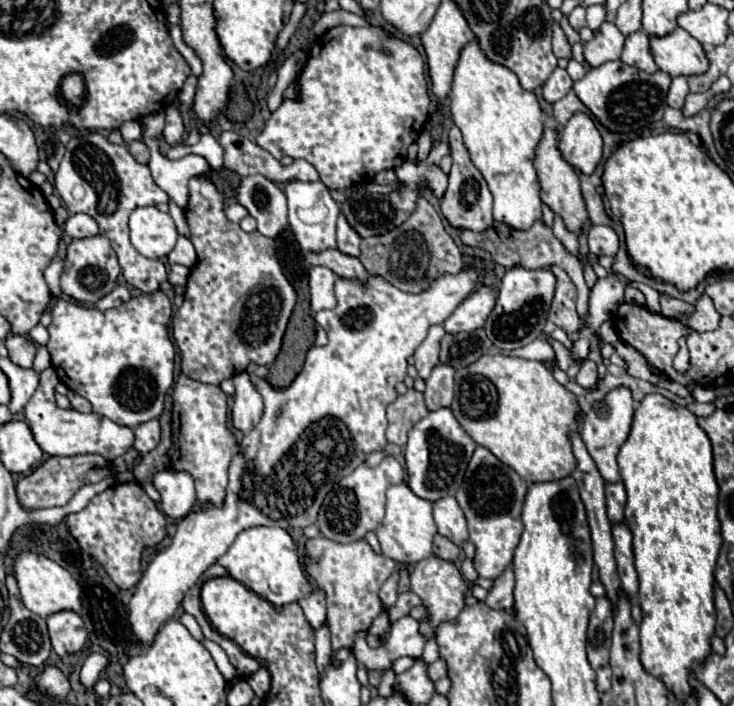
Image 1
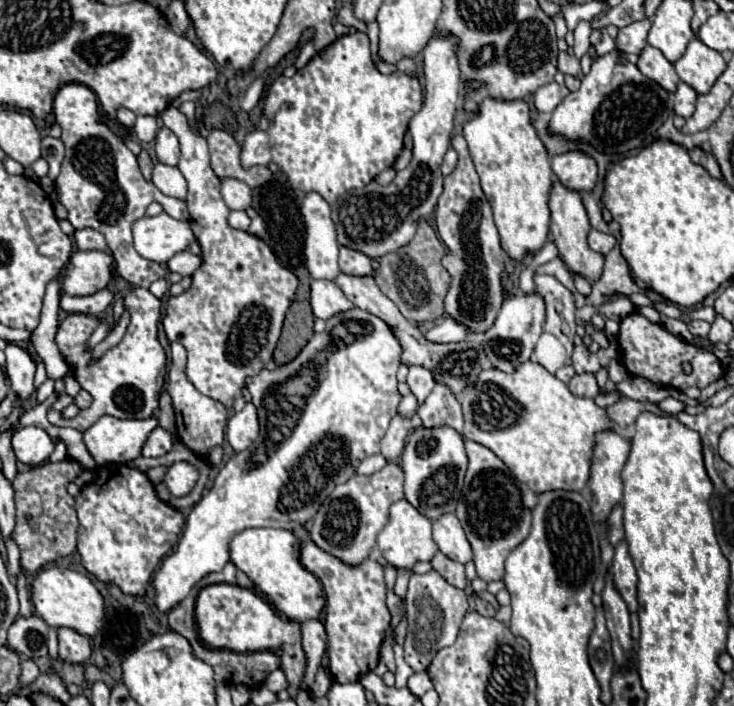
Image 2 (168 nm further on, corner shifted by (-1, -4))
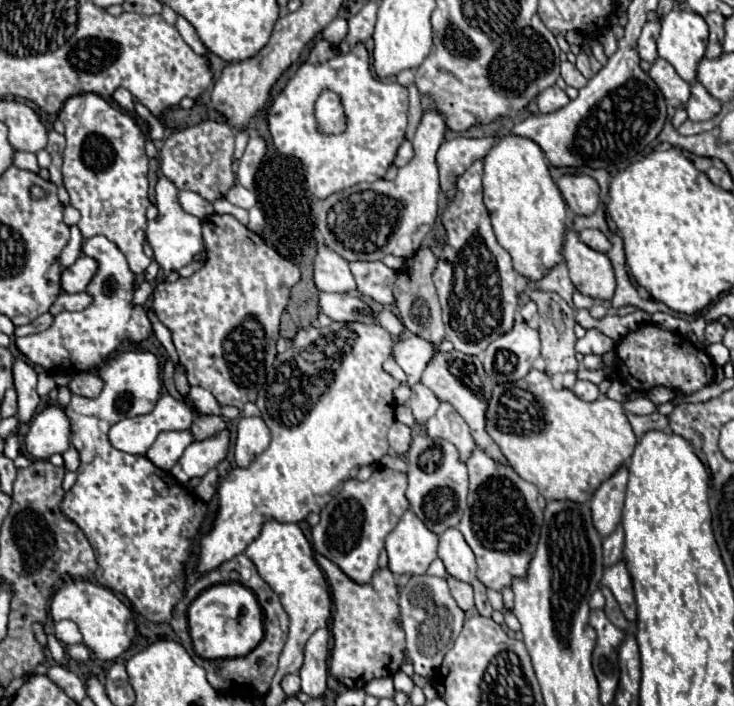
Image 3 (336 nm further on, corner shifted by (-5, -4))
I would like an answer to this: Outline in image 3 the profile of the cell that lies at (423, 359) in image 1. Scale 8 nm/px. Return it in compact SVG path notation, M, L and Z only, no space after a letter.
M418 383L418 385L412 387L412 397L408 399L408 407L412 409L414 419L416 419L422 427L426 427L426 419L430 419L430 417L436 413L438 405L440 405L438 397L436 397L426 385Z

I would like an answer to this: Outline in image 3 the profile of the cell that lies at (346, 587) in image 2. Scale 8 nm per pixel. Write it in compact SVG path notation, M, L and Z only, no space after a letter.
M316 553L316 561L328 579L334 601L334 649L330 673L350 689L362 689L372 679L394 675L406 661L404 631L398 623L398 587L394 575L388 569L380 569L374 573L370 583L358 585L348 579L330 559Z

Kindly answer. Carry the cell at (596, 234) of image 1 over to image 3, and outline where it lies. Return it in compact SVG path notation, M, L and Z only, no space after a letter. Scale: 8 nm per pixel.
M582 229L578 233L578 237L582 239L582 243L586 243L590 249L600 251L600 253L608 253L608 249L612 247L612 243L606 239L604 233L596 231L596 229Z

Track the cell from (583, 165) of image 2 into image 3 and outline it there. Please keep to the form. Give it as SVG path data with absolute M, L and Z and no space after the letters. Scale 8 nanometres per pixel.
M564 175L556 181L566 205L574 215L592 215L598 207L598 183L588 175Z

